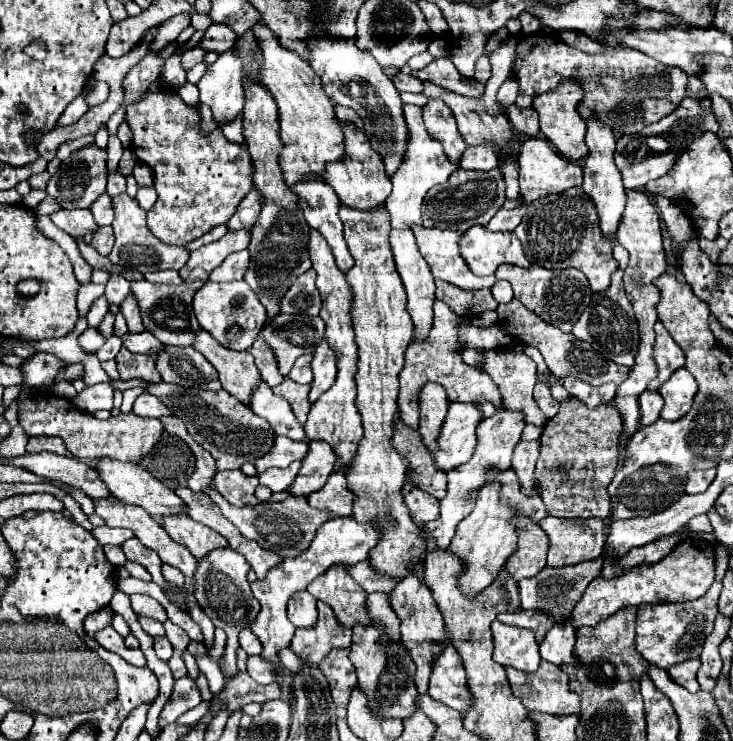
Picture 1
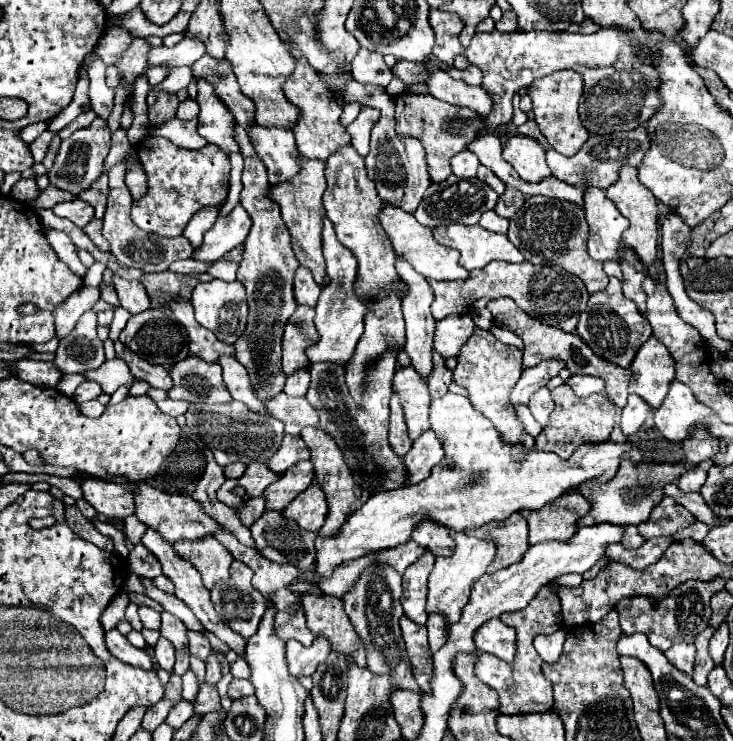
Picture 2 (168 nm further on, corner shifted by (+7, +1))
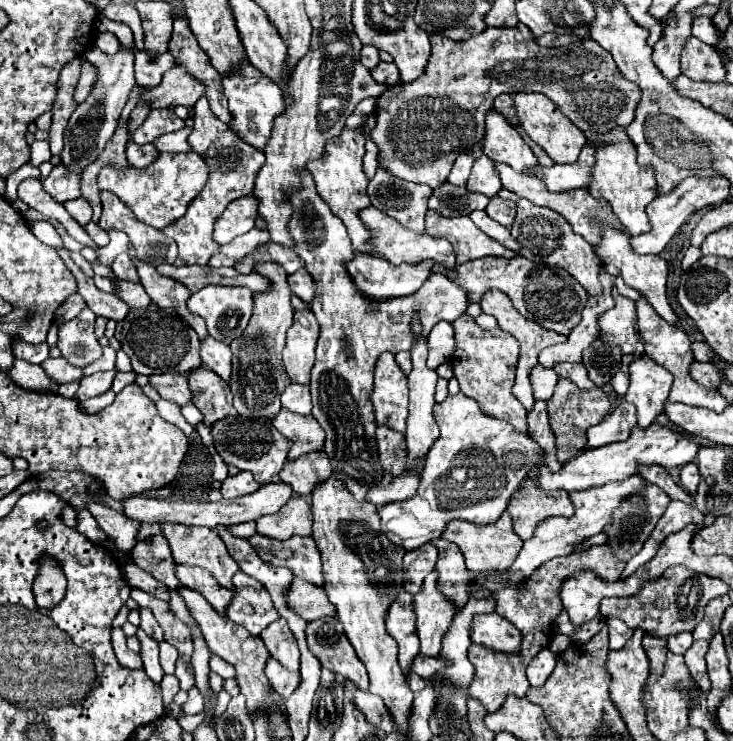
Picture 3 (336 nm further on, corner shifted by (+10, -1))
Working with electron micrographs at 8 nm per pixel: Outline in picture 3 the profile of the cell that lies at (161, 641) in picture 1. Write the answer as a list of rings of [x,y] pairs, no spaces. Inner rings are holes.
[[[159,642],[159,648],[161,648],[161,666],[165,674],[173,674],[177,662],[177,650],[167,642]]]

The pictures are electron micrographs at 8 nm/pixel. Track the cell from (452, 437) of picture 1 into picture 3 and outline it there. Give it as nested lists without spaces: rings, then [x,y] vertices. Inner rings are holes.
[[[401,474],[399,478],[393,478],[393,482],[389,482],[389,478],[383,478],[379,484],[369,488],[365,498],[375,506],[407,500],[417,492],[419,478],[421,476],[415,476],[415,474]]]

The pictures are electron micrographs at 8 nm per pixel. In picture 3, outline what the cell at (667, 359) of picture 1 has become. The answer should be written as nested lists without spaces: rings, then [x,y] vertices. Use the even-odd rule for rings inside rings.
[[[647,354],[629,364],[629,390],[625,400],[635,404],[639,426],[647,428],[663,412],[669,396],[669,386],[673,376],[669,370],[653,362]]]

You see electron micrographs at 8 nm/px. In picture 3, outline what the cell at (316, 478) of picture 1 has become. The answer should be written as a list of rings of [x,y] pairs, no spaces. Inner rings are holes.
[[[271,482],[261,486],[257,492],[247,494],[243,498],[235,498],[233,502],[161,502],[153,498],[143,498],[143,496],[131,496],[123,502],[123,510],[127,518],[141,520],[141,522],[177,522],[185,526],[207,526],[207,528],[217,528],[217,526],[231,526],[247,520],[257,520],[265,514],[275,514],[285,502],[293,496],[289,486],[283,482]]]

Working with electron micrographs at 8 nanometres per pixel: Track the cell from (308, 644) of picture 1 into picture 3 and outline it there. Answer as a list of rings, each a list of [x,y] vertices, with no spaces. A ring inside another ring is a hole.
[[[275,658],[267,660],[267,664],[265,664],[265,676],[269,678],[271,686],[275,688],[275,692],[281,698],[289,698],[291,692],[297,688],[297,682],[301,680],[299,672],[289,672],[289,670],[281,668],[281,664]]]

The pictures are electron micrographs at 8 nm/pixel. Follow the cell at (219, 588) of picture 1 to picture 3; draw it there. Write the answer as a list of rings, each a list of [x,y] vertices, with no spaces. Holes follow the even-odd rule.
[[[237,572],[233,582],[235,582],[237,592],[235,592],[233,602],[229,604],[227,618],[247,628],[253,636],[257,636],[271,622],[275,622],[279,614],[277,610],[273,610],[273,602],[265,594],[265,588],[261,586],[261,582],[257,582],[255,578],[243,572]]]

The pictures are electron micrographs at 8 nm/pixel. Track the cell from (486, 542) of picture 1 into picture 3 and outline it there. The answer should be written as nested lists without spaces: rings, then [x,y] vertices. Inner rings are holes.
[[[437,572],[429,574],[423,582],[423,590],[419,594],[415,594],[413,598],[413,612],[417,616],[415,620],[415,632],[419,636],[419,642],[421,642],[421,648],[419,648],[419,654],[423,656],[435,656],[439,650],[441,650],[441,640],[445,636],[445,632],[449,630],[451,626],[451,620],[455,616],[455,608],[453,604],[437,590]]]

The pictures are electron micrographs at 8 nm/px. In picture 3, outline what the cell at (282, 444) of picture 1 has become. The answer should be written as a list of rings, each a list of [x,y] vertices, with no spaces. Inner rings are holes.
[[[311,452],[293,464],[283,466],[279,478],[291,486],[297,496],[309,496],[321,482],[333,474],[329,458],[325,452]]]

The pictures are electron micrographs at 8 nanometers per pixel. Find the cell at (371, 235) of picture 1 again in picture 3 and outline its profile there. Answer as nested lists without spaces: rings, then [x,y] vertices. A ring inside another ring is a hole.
[[[363,122],[359,128],[349,130],[343,128],[341,136],[331,138],[327,142],[327,148],[323,152],[323,156],[319,160],[313,160],[307,164],[309,172],[313,174],[313,180],[317,184],[317,192],[319,196],[329,204],[331,212],[343,220],[347,234],[353,242],[353,248],[359,252],[367,252],[373,250],[373,246],[369,246],[369,230],[367,226],[357,218],[357,210],[363,210],[365,206],[369,206],[369,196],[367,196],[367,178],[363,174],[361,162],[365,156],[365,136],[363,136],[363,128],[367,122]]]

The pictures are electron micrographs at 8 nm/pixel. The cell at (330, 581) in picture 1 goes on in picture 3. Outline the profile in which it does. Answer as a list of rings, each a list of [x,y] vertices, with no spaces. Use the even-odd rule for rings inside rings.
[[[319,618],[317,622],[309,622],[307,642],[323,668],[335,674],[345,674],[359,690],[367,692],[367,670],[357,658],[351,642],[345,638],[343,626],[337,618]]]

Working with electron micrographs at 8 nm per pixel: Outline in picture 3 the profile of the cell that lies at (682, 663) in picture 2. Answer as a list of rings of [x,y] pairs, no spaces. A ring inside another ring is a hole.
[[[681,632],[681,634],[669,636],[667,642],[673,654],[685,654],[685,650],[689,650],[689,646],[693,644],[693,638],[691,638],[691,632]]]

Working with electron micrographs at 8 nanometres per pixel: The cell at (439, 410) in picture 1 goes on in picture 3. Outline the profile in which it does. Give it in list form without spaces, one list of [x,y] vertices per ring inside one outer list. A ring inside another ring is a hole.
[[[383,352],[375,364],[375,384],[371,392],[373,414],[377,424],[403,432],[407,418],[407,376],[395,362],[391,352]]]

